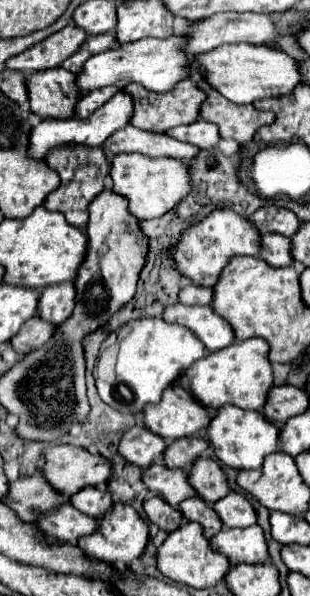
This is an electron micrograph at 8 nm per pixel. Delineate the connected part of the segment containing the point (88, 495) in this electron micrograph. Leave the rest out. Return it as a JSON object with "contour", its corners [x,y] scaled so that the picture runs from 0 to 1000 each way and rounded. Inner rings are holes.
{"contour":[[[303,815],[303,819],[265,819],[265,826],[226,832],[226,846],[277,866],[329,869],[342,856],[361,852],[368,842],[355,839],[355,829],[342,826],[335,815]]]}

